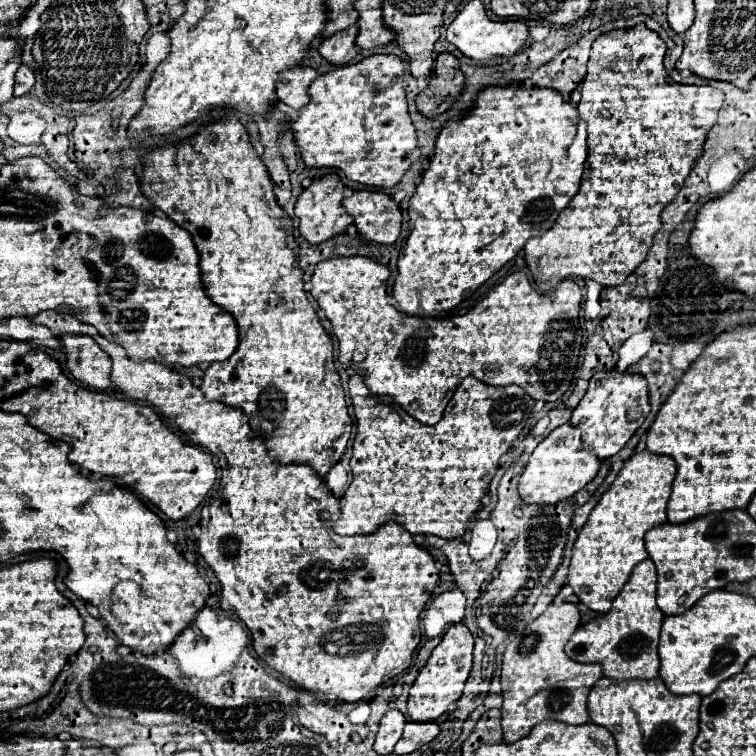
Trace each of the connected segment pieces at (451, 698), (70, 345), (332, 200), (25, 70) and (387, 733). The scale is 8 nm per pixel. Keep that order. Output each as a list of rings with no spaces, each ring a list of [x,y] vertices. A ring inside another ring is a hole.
[[[465,624],[451,626],[411,686],[411,692],[409,692],[411,720],[429,722],[429,720],[437,720],[441,714],[445,714],[449,710],[449,706],[453,702],[457,702],[463,694],[463,686],[471,672],[471,660],[473,660],[473,636],[469,634]]]
[[[59,334],[67,352],[67,368],[73,378],[89,388],[107,390],[111,388],[111,358],[97,346],[91,336],[81,334]]]
[[[325,174],[321,178],[315,178],[311,186],[301,192],[295,204],[295,216],[299,218],[299,232],[309,244],[321,244],[331,236],[345,232],[347,226],[353,224],[353,218],[345,212],[341,204],[343,192],[345,192],[345,186],[337,174]]]
[[[21,64],[21,68],[19,68],[19,70],[17,70],[17,74],[15,74],[15,96],[19,98],[19,96],[29,94],[29,92],[31,92],[31,88],[33,88],[33,84],[35,84],[33,70],[31,70],[29,66]]]
[[[391,710],[383,716],[383,720],[379,722],[379,732],[377,732],[377,740],[375,740],[377,754],[393,752],[393,746],[397,744],[397,740],[403,734],[403,724],[405,724],[405,716],[399,710]]]

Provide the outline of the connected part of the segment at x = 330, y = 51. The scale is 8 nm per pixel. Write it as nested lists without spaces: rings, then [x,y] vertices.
[[[349,26],[347,30],[341,30],[329,38],[325,38],[319,46],[319,54],[335,66],[345,66],[357,56],[357,26]]]

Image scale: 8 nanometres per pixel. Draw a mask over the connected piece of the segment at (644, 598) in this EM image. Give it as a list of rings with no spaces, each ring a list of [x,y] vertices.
[[[653,560],[639,562],[625,588],[613,600],[613,606],[603,616],[579,626],[565,646],[565,652],[575,662],[599,662],[603,674],[611,680],[629,680],[629,678],[657,678],[659,676],[659,630],[663,624],[663,612],[655,602],[657,590],[657,572]]]

